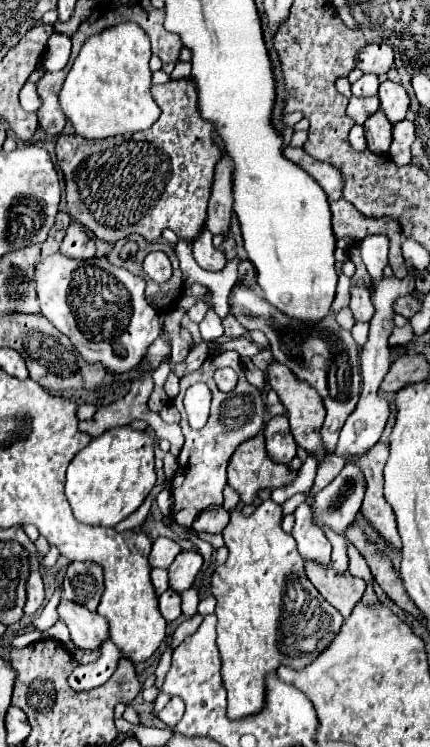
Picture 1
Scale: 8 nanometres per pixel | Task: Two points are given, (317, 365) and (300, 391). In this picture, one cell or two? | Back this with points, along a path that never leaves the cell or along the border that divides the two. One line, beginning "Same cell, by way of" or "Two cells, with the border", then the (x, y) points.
Two cells, with the border (276, 361), (290, 368), (294, 376), (298, 377), (298, 380), (303, 380), (310, 384), (322, 397), (327, 412), (320, 432), (323, 441)

